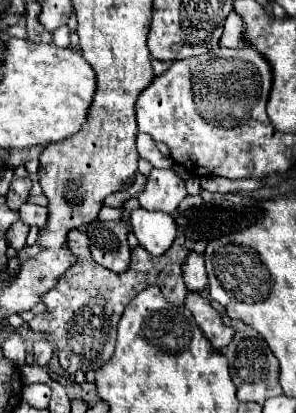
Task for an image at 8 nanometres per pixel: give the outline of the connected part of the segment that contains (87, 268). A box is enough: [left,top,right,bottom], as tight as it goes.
[29,231,187,373]

